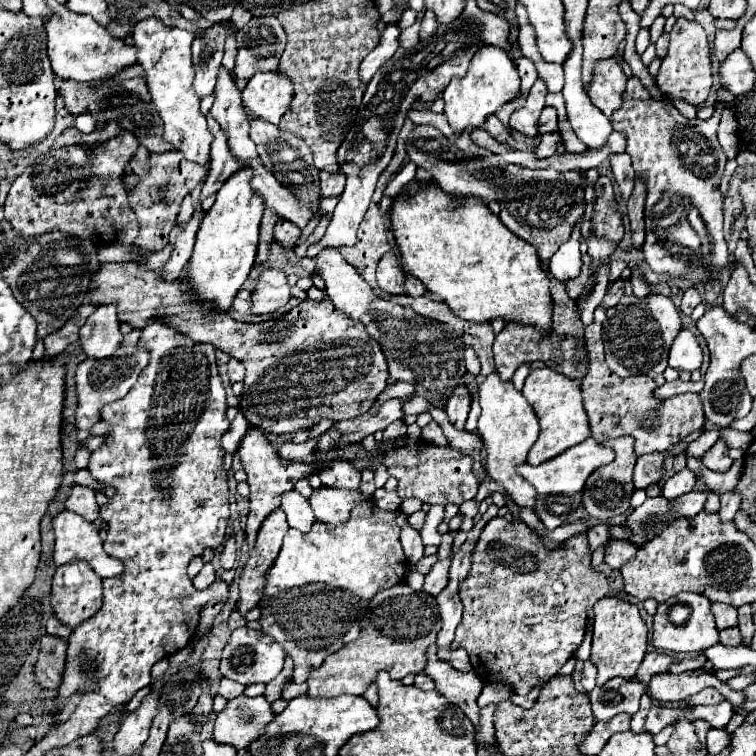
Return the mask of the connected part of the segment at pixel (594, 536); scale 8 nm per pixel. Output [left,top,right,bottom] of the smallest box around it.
[588,524,610,552]

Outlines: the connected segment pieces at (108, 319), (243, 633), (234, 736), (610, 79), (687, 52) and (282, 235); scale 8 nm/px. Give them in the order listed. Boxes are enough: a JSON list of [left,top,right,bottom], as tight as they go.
[[80,304,122,358],[220,626,286,686],[214,696,274,748],[588,58,626,118],[656,18,714,106],[274,220,302,248]]

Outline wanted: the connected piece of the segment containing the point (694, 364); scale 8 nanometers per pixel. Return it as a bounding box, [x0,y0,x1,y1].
[668,330,702,372]

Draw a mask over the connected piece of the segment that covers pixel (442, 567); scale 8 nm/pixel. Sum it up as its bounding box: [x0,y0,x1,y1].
[422,560,450,596]

